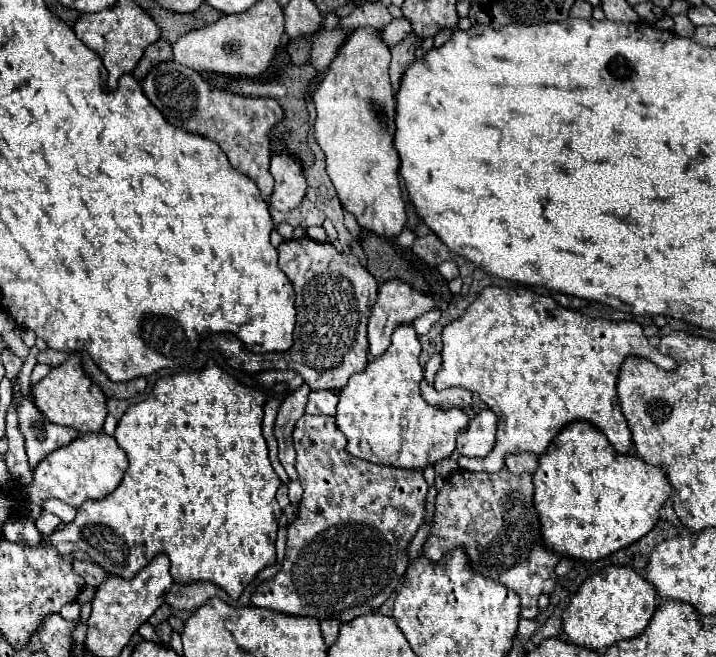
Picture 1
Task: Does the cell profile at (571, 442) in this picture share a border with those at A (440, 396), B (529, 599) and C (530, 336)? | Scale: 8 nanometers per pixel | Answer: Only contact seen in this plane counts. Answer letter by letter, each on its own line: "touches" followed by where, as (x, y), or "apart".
A: apart
B: touches (540, 520)
C: touches (597, 428)

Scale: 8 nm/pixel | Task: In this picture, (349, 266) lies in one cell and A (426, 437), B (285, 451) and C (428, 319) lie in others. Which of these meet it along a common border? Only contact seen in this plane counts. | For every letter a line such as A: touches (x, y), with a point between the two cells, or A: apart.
A: touches (356, 374)
B: touches (308, 386)
C: apart

